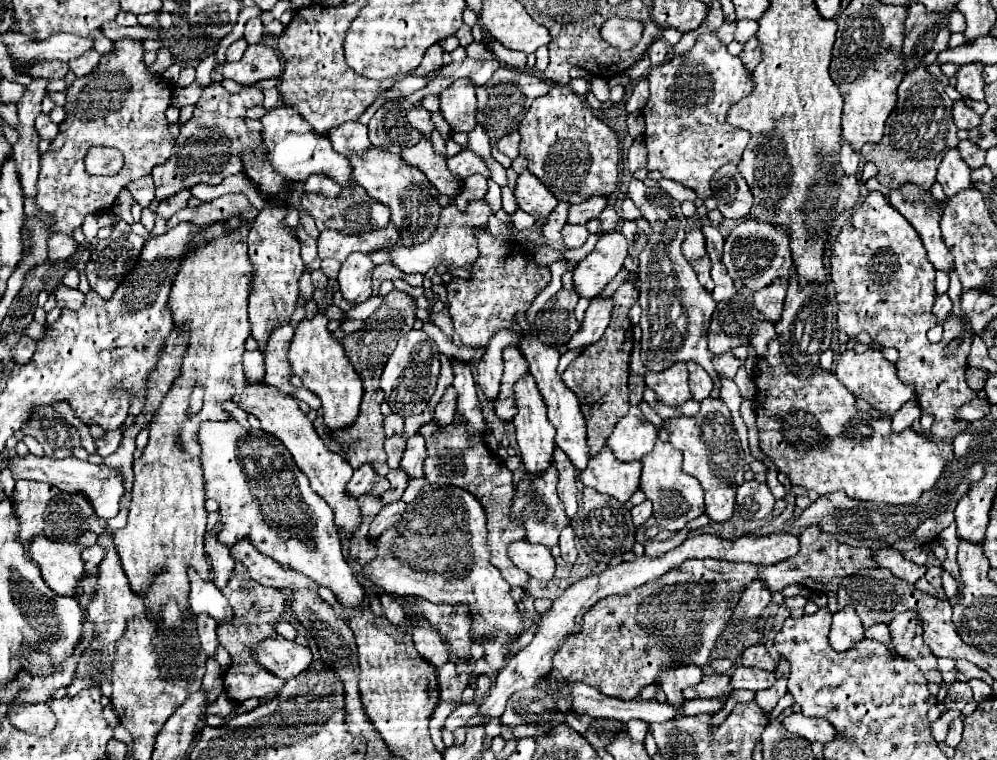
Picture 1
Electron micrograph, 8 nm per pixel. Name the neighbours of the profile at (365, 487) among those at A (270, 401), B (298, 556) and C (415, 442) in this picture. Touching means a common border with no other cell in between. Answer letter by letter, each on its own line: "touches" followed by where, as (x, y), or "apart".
A: touches (346, 484)
B: apart
C: apart

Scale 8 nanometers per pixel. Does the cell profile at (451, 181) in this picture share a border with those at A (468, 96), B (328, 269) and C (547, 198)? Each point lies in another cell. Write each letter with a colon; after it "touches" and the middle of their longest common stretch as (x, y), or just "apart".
A: apart
B: apart
C: apart

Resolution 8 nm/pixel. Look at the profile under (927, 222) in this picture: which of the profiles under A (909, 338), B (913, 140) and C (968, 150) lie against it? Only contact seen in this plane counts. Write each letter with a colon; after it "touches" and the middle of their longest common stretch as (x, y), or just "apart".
A: touches (914, 229)
B: touches (912, 183)
C: apart

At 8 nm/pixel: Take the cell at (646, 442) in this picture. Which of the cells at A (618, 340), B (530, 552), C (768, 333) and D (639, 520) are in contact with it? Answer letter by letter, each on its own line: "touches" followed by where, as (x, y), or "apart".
A: touches (616, 424)
B: apart
C: apart
D: apart

